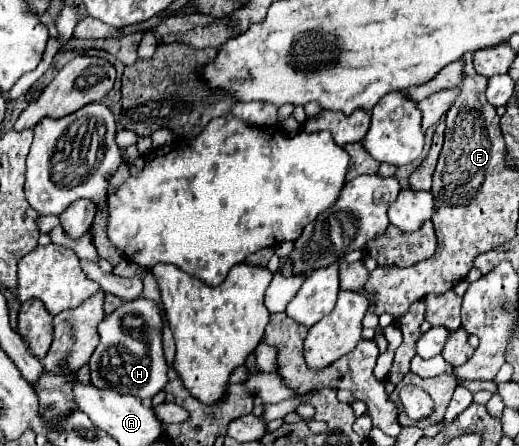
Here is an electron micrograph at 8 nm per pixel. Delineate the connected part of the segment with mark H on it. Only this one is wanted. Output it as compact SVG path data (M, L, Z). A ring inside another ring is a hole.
M144 297L124 303L120 309L110 313L98 325L100 343L90 359L92 383L96 387L110 387L114 391L122 391L124 395L134 395L138 399L152 399L168 383L168 365L162 353L162 327L162 309L156 301ZM128 315L142 319L142 329L124 327L124 317ZM134 331L138 331L138 337L132 337Z

